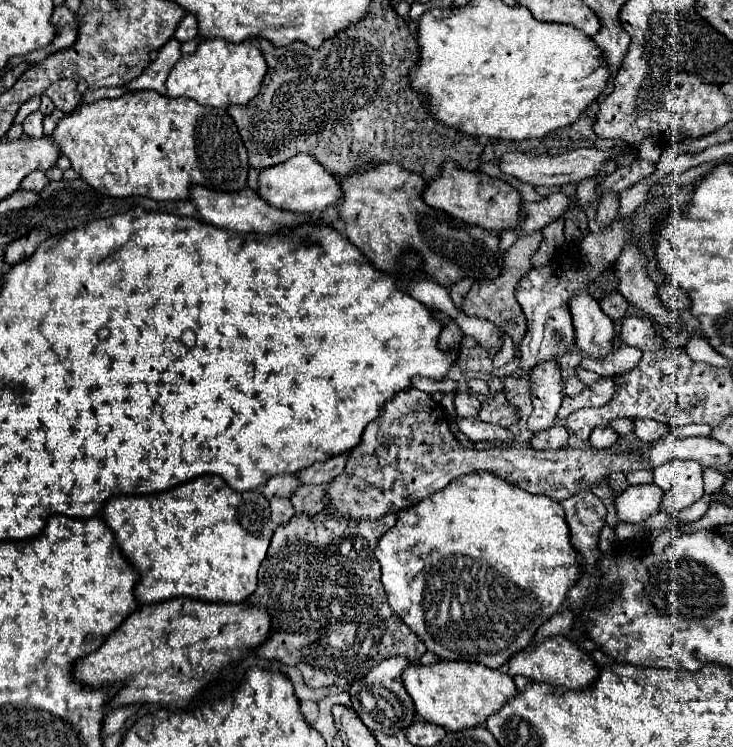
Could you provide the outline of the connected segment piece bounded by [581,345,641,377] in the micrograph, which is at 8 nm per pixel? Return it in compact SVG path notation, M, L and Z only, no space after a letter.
M613 347L611 353L605 359L593 359L593 357L583 357L581 367L587 371L593 371L601 377L611 377L617 373L625 373L627 369L633 369L637 361L641 359L641 351L635 347Z

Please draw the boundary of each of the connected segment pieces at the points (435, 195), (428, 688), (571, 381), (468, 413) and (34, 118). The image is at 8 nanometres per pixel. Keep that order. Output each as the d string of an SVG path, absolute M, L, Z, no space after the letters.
M445 165L441 177L437 177L437 179L433 179L429 183L423 197L425 197L427 205L433 205L435 209L441 209L441 211L445 211L445 213L449 213L449 215L453 215L457 219L463 219L465 223L481 225L483 229L489 229L489 231L517 229L521 225L521 221L523 221L521 193L515 187L511 187L509 183L505 183L505 181L487 179L487 185L491 185L495 189L495 195L491 199L481 199L483 185L485 185L485 179L481 175L457 169L453 165Z
M437 661L433 665L411 665L403 673L403 685L415 703L415 711L423 721L441 725L447 731L463 731L483 727L487 717L495 715L519 691L513 677L467 661Z
M573 375L573 377L567 377L564 392L566 395L573 396L581 393L585 387L587 387L587 385L585 385L579 377L575 377L575 375Z
M457 393L455 409L457 409L457 415L461 415L461 417L475 417L481 409L481 403L471 393Z
M37 111L37 113L31 113L27 115L27 119L23 121L23 131L29 135L29 137L41 137L43 135L43 113Z

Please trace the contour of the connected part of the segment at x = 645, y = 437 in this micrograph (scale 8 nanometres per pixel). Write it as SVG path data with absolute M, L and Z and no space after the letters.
M635 421L635 435L643 441L643 443L653 443L657 439L661 439L665 433L669 433L669 429L661 423L655 421Z

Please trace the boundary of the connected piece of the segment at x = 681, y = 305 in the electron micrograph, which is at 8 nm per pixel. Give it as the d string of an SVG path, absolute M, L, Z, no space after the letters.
M673 281L663 283L657 289L657 297L671 311L687 311L687 309L691 309L689 295L685 291L681 291L681 287L677 283L673 283Z

